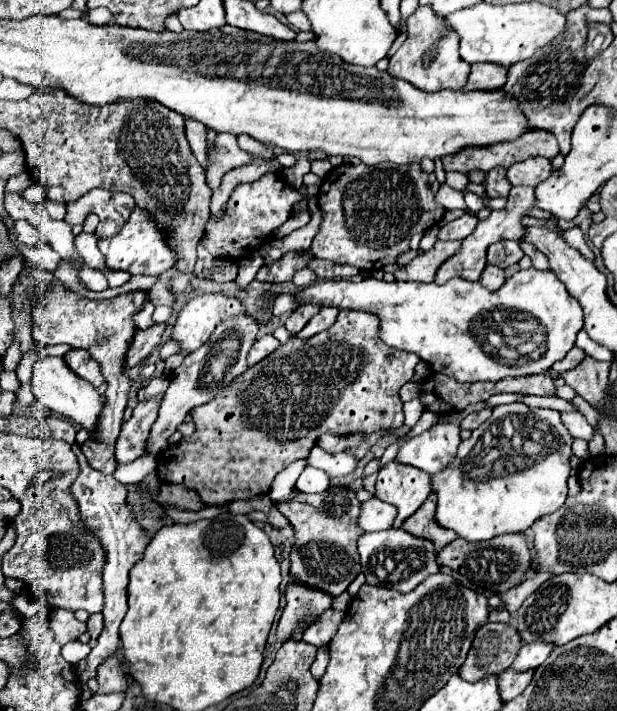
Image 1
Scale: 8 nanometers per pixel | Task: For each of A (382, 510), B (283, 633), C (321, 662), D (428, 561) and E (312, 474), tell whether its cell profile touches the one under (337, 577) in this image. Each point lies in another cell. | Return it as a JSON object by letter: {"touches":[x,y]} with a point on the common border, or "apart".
{"A":{"touches":[356,518]},"B":{"touches":[313,588]},"C":"apart","D":{"touches":[358,552]},"E":{"touches":[315,492]}}

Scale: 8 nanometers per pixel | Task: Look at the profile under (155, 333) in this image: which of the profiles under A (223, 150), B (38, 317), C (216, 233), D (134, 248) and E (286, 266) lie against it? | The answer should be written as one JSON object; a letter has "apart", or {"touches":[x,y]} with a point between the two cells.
{"A":"apart","B":{"touches":[126,351]},"C":"apart","D":"apart","E":"apart"}

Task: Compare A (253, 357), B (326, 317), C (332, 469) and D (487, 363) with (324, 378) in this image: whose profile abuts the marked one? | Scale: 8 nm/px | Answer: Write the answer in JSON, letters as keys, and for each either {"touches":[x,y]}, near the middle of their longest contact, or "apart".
{"A":{"touches":[265,357]},"B":{"touches":[319,331]},"C":{"touches":[311,451]},"D":{"touches":[378,330]}}

